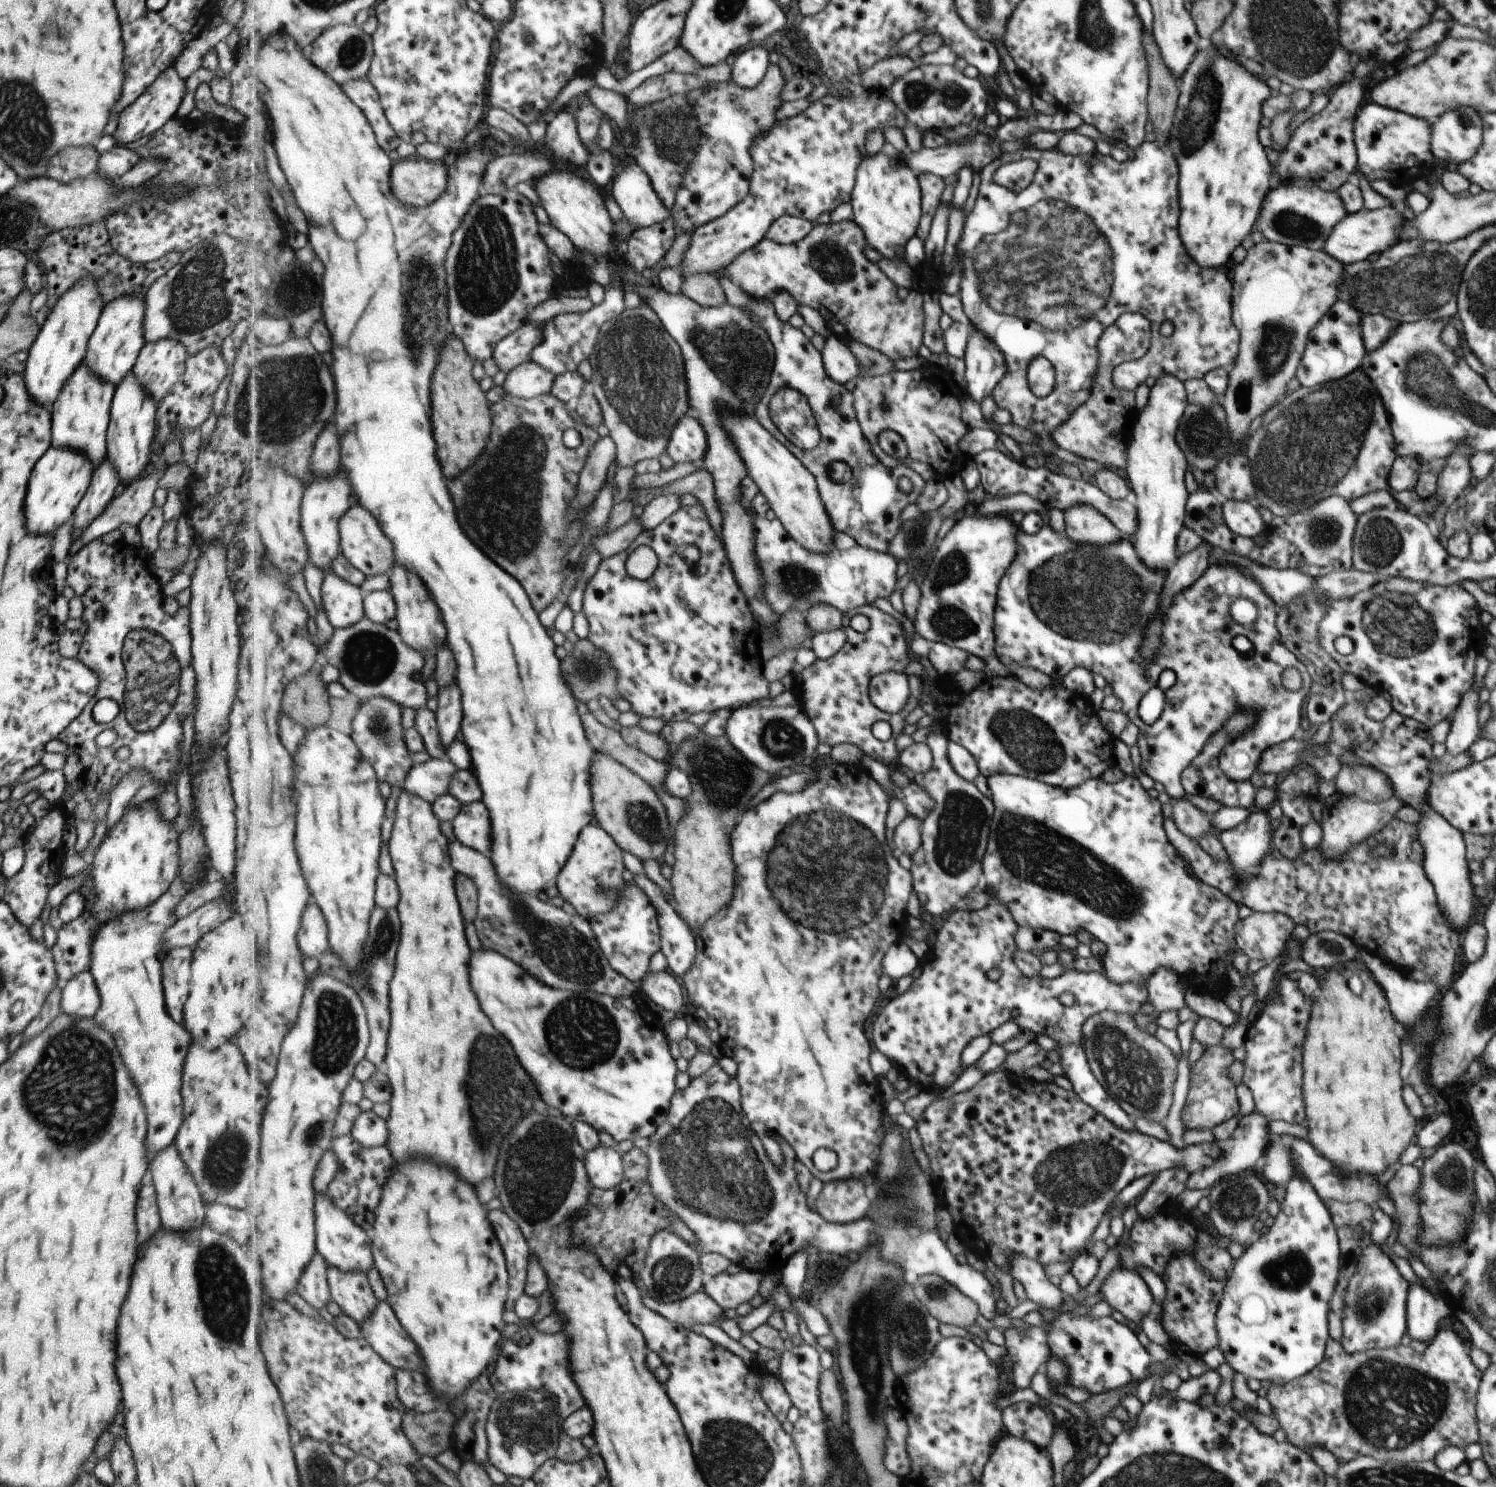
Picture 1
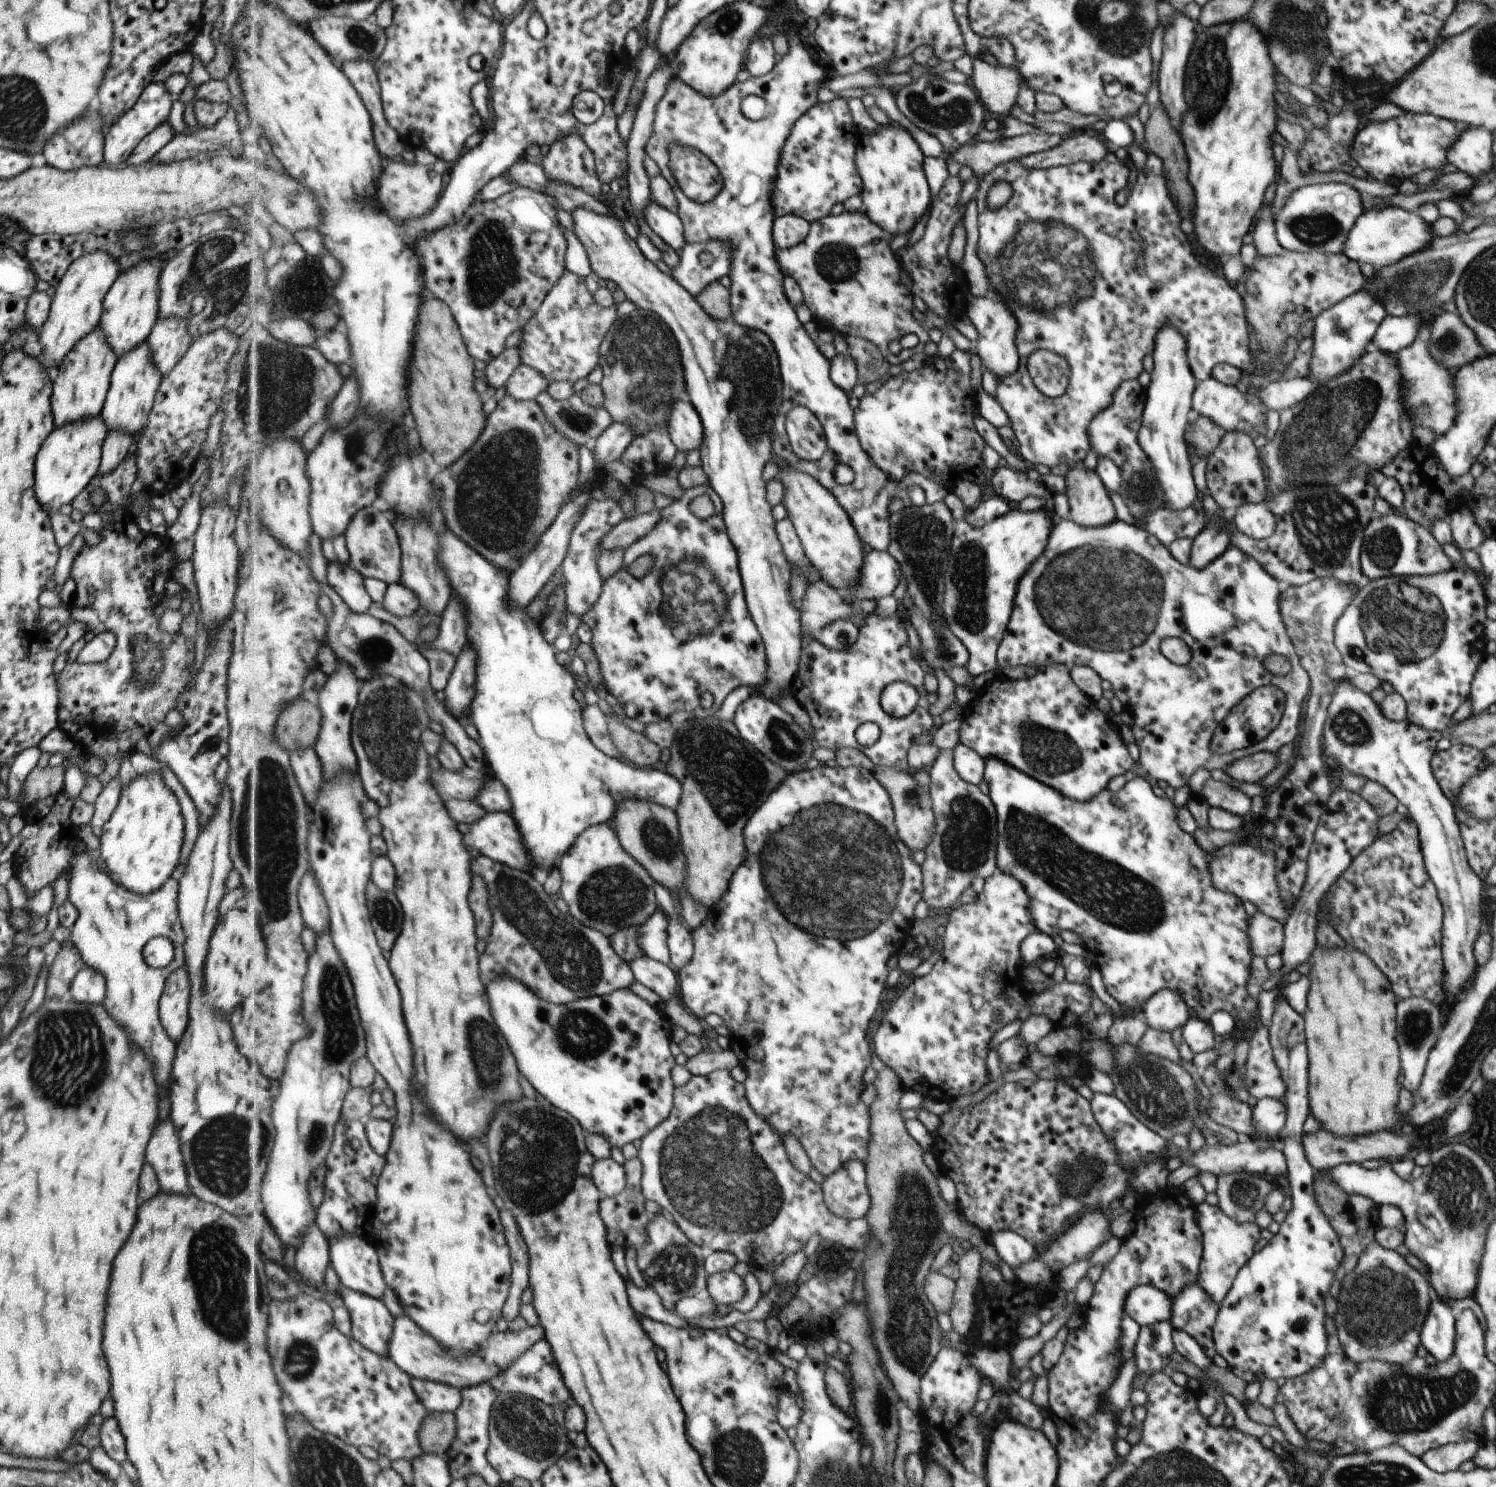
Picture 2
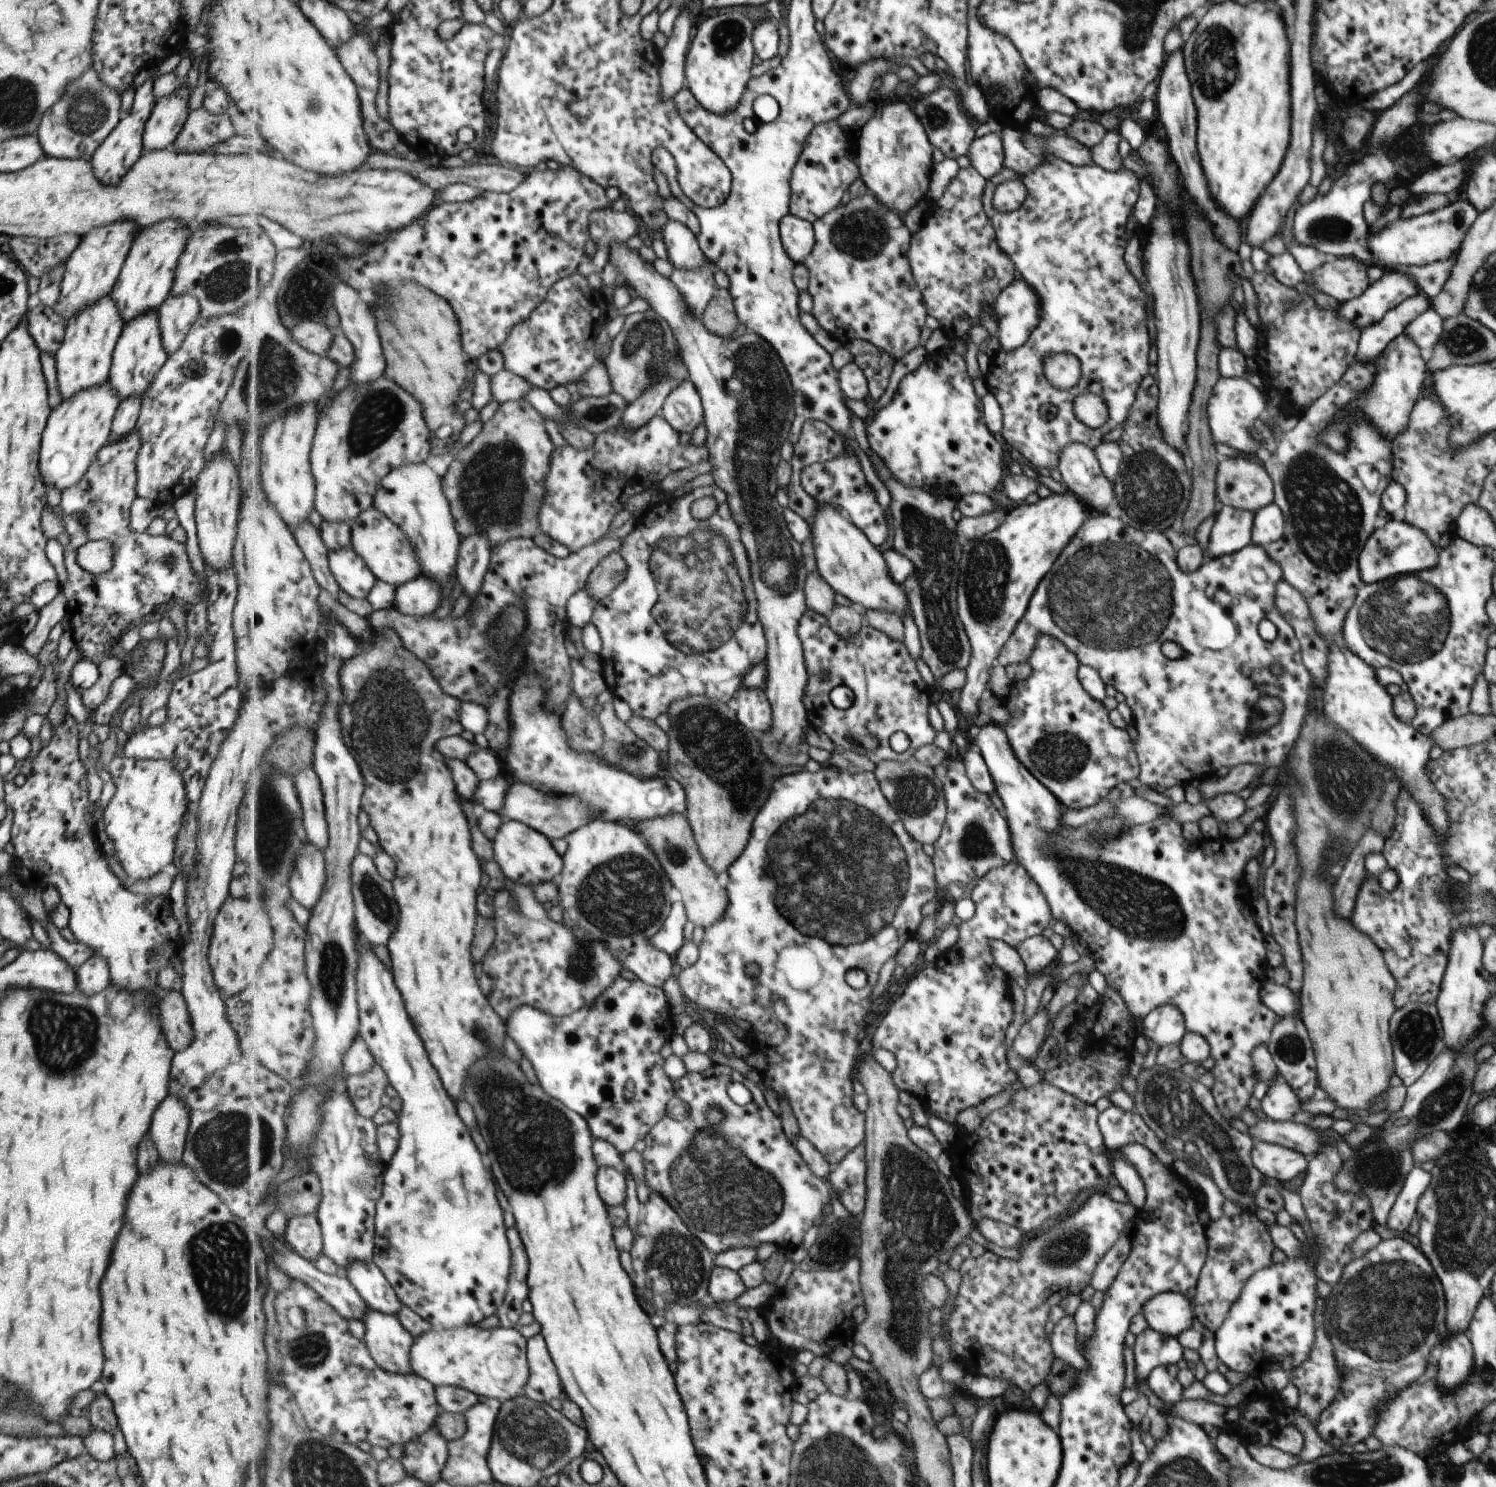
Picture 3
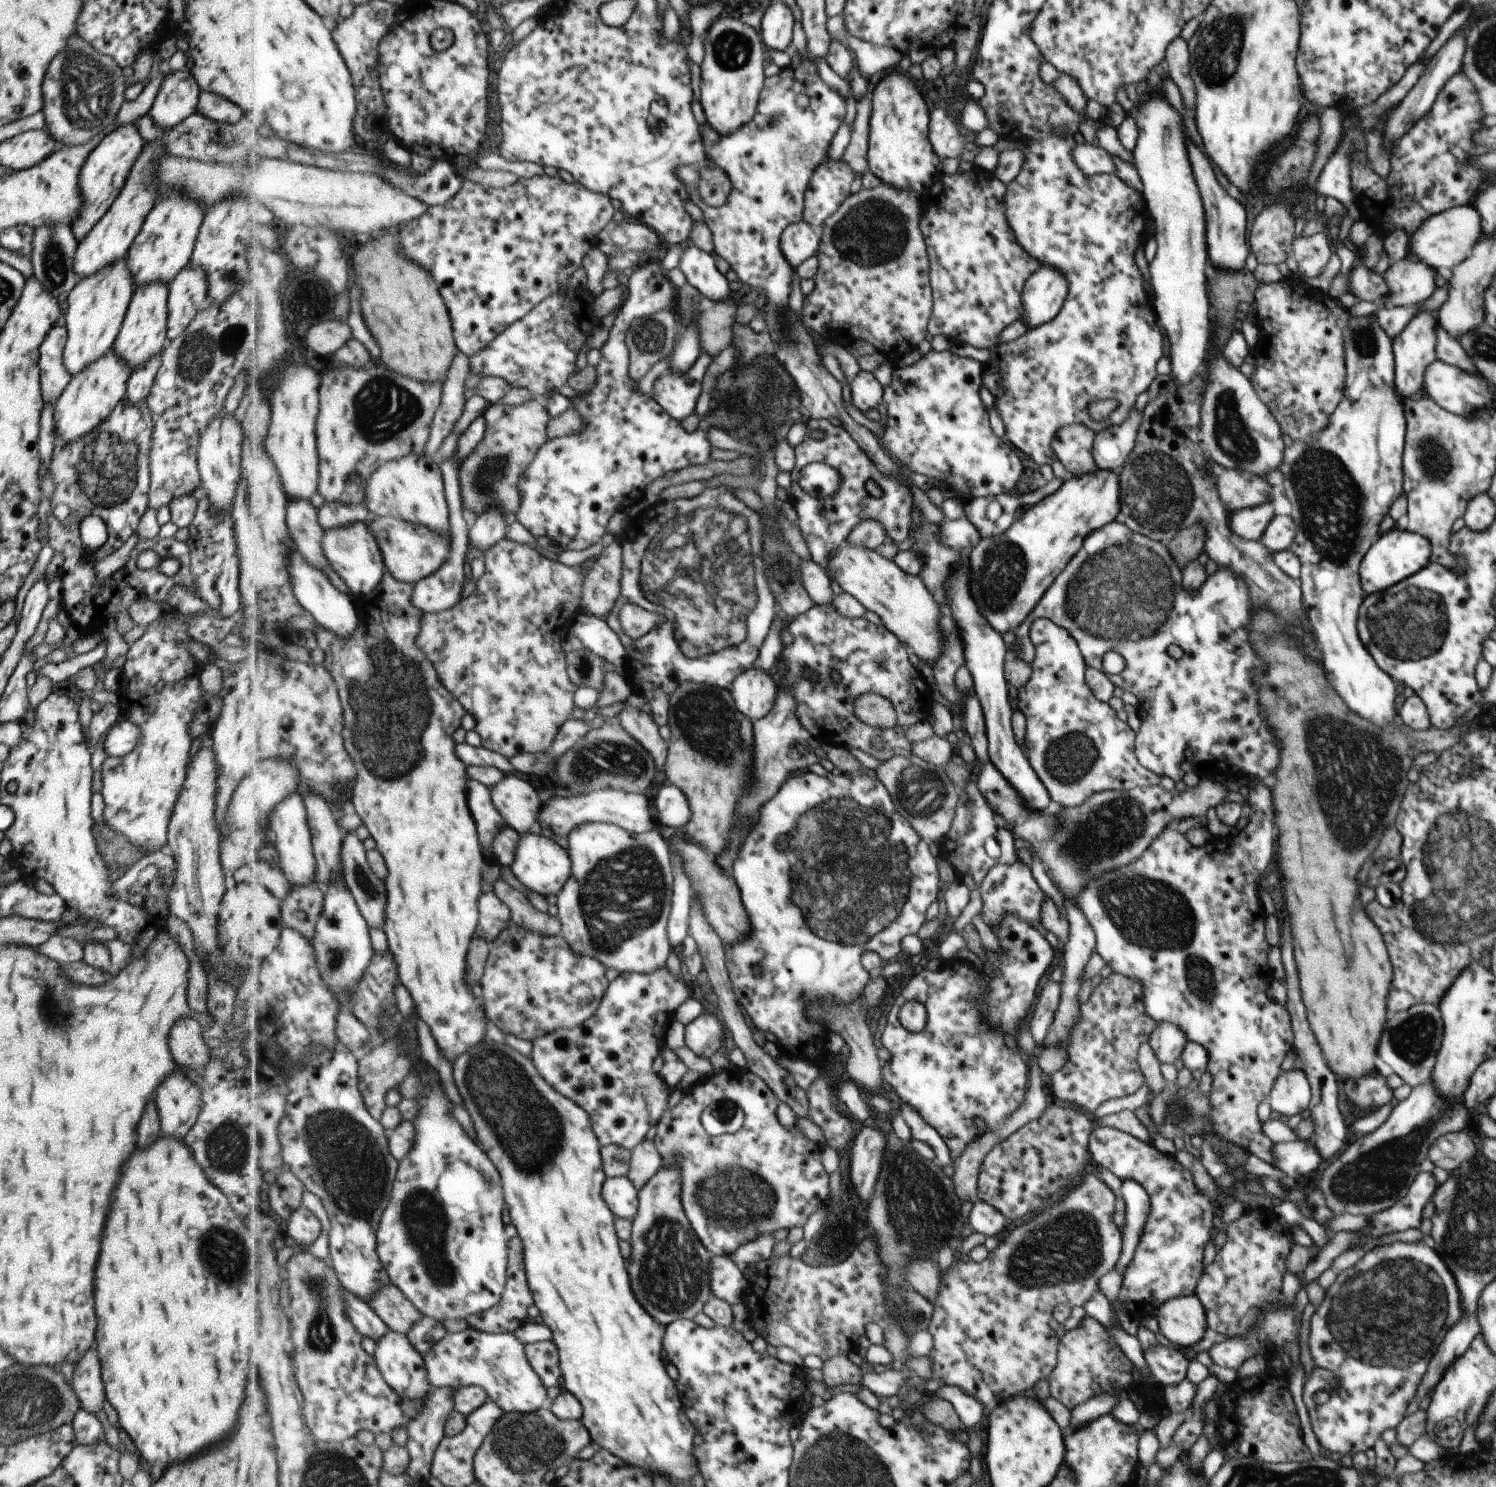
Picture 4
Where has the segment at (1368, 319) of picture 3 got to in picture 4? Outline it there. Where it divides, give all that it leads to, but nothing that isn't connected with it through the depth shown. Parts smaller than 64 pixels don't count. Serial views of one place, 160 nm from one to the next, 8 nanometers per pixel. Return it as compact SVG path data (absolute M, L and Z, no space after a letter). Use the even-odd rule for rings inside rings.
M1407 258L1388 266L1382 276L1389 292L1382 304L1387 308L1419 305L1436 289L1436 272L1424 262Z

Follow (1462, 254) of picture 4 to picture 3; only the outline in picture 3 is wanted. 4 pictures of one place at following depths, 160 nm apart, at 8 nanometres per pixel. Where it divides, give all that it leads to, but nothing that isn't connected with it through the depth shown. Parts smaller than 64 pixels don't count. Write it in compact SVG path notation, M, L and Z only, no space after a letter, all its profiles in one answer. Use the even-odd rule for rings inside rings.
M1452 196L1449 203L1440 209L1426 212L1406 219L1398 218L1395 222L1385 226L1377 235L1369 236L1366 239L1368 249L1372 252L1371 264L1379 265L1383 269L1395 269L1398 267L1420 267L1437 261L1454 258L1459 253L1460 244L1468 232L1468 228L1475 222L1477 208L1465 198Z

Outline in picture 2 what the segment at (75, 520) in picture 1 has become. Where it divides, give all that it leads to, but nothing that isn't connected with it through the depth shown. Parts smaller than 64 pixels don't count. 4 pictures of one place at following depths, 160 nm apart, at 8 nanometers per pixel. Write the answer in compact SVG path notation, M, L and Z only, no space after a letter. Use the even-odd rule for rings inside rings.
M109 432L100 451L100 462L97 468L97 476L109 474L125 456L134 448L135 437L127 432Z

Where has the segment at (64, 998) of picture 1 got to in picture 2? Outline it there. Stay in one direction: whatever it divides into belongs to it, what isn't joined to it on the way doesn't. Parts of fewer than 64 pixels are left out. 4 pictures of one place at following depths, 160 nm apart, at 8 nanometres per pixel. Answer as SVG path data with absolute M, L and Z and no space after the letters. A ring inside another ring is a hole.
M82 966L70 982L67 998L79 1004L99 1004L104 1000L105 992L103 976L93 968Z

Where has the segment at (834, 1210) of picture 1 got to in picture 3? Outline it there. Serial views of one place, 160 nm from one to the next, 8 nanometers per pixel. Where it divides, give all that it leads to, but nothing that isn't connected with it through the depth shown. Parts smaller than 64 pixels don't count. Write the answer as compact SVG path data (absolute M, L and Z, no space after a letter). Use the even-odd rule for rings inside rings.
M861 1143L829 1174L829 1181L839 1200L838 1206L849 1216L863 1215L868 1200L868 1156Z

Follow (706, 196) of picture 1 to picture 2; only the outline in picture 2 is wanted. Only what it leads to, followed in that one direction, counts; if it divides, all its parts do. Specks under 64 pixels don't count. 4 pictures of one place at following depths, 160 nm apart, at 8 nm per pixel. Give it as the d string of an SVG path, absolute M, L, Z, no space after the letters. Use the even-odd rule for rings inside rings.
M795 28L789 30L790 49L782 60L777 62L773 71L761 77L752 76L749 80L738 81L721 96L705 96L675 77L663 96L663 101L657 106L653 134L649 138L646 152L675 192L679 202L677 214L685 226L687 243L727 240L729 244L733 244L735 252L732 272L729 275L732 280L730 291L733 320L746 328L765 332L776 346L780 357L784 392L783 404L775 418L775 428L771 436L773 453L793 465L793 469L816 477L840 501L864 544L877 551L888 551L892 540L892 514L889 513L891 500L898 498L905 507L912 507L909 490L913 485L923 491L925 504L941 501L949 492L941 484L936 484L915 472L905 476L903 480L895 480L877 466L857 435L855 401L852 394L835 385L832 380L831 360L823 356L812 329L801 322L796 307L789 304L789 298L785 294L786 276L777 262L778 247L773 240L773 224L777 218L773 210L773 192L785 144L788 144L797 120L819 103L817 94L831 75L829 69L819 66L813 60L811 52L805 48L801 32ZM751 95L767 100L770 112L765 118L750 120L742 112L742 101ZM675 144L695 148L715 162L724 177L724 188L716 200L701 204L685 195L671 165L671 146ZM795 406L803 406L811 411L825 432L827 452L820 460L803 460L792 450L784 420ZM839 464L846 464L854 471L854 481L846 486L841 486L835 478L835 470Z

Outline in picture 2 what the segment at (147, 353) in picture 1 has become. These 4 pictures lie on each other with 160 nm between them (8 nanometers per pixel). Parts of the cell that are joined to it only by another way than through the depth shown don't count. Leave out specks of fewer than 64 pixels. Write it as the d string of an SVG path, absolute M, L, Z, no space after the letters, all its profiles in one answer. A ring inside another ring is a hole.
M163 318L161 322L156 320L145 340L153 368L157 368L161 377L173 370L190 343L183 318Z

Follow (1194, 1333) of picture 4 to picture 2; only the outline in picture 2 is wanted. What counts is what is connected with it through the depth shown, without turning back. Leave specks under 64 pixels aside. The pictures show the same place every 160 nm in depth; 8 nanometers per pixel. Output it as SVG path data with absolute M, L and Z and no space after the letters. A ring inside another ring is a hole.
M1140 1285L1128 1293L1124 1315L1139 1326L1149 1326L1159 1320L1171 1318L1171 1300L1163 1292L1150 1285Z

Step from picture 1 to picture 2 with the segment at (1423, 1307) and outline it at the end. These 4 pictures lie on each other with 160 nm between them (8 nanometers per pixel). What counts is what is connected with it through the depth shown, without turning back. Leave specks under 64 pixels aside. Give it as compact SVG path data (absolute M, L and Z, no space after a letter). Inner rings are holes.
M1432 1297L1425 1316L1419 1344L1435 1361L1447 1360L1453 1352L1453 1340L1456 1337L1455 1313L1440 1298Z

